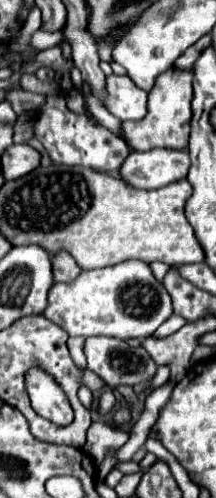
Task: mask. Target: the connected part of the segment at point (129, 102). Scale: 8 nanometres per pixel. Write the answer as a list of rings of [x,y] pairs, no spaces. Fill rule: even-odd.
[[[108,76],[106,80],[108,96],[106,96],[106,108],[120,118],[122,122],[126,120],[140,120],[146,116],[146,102],[148,102],[148,92],[138,88],[128,76]]]

